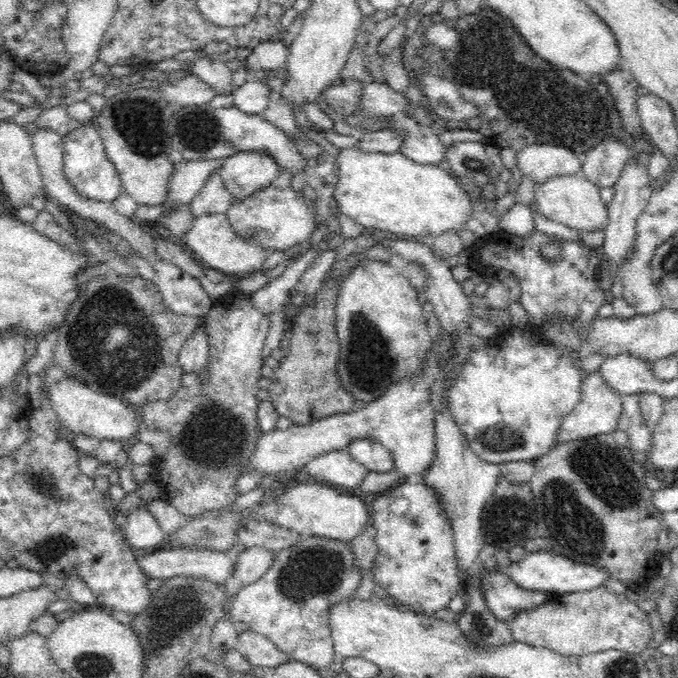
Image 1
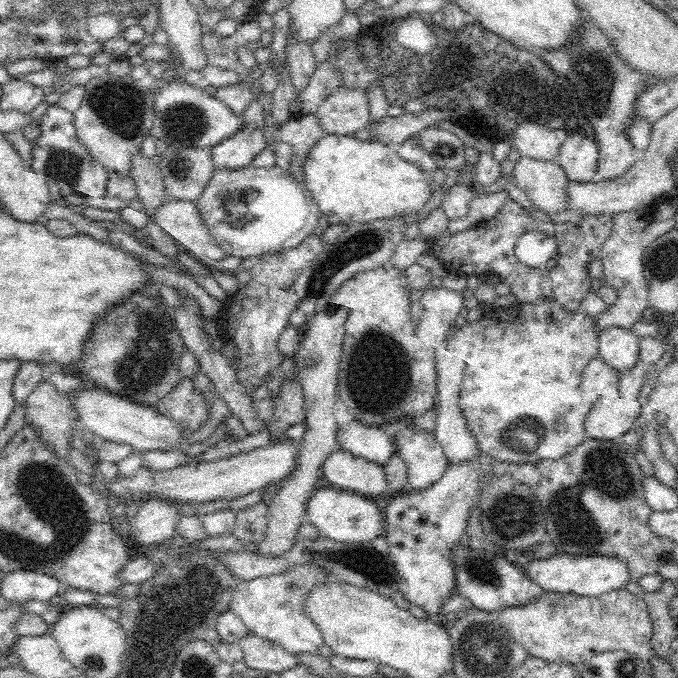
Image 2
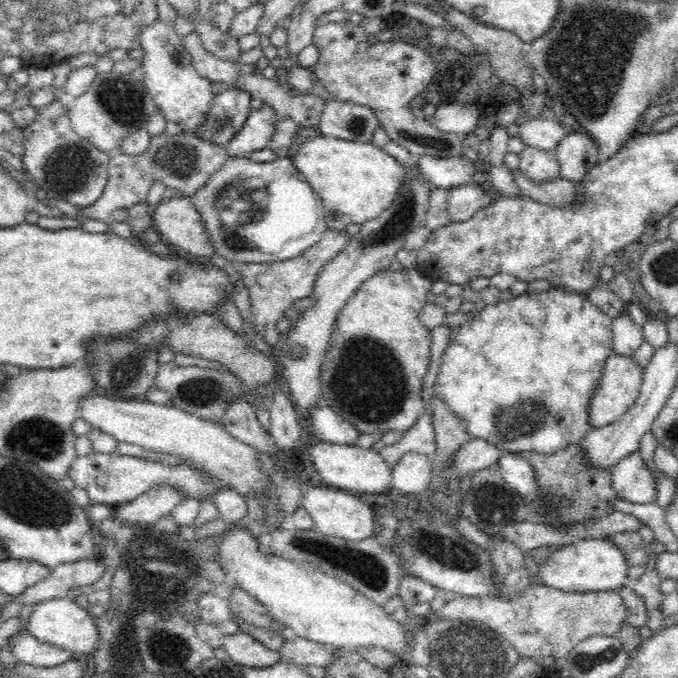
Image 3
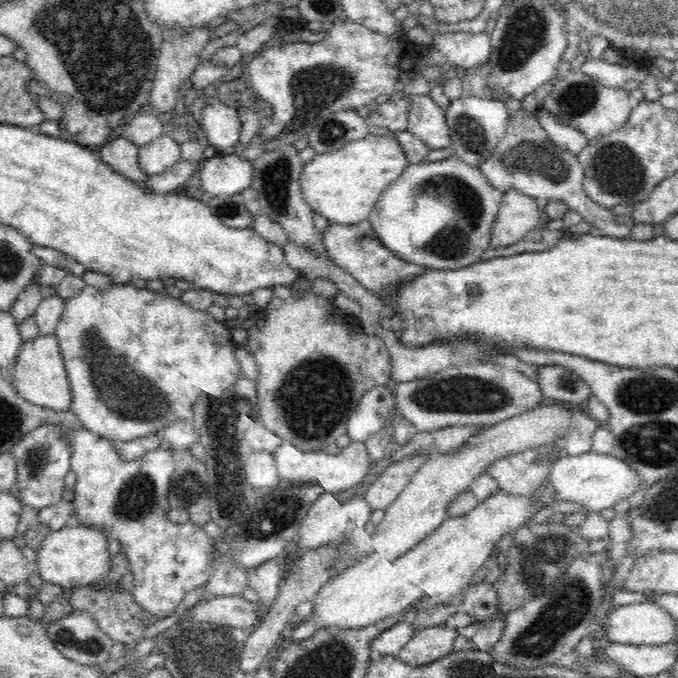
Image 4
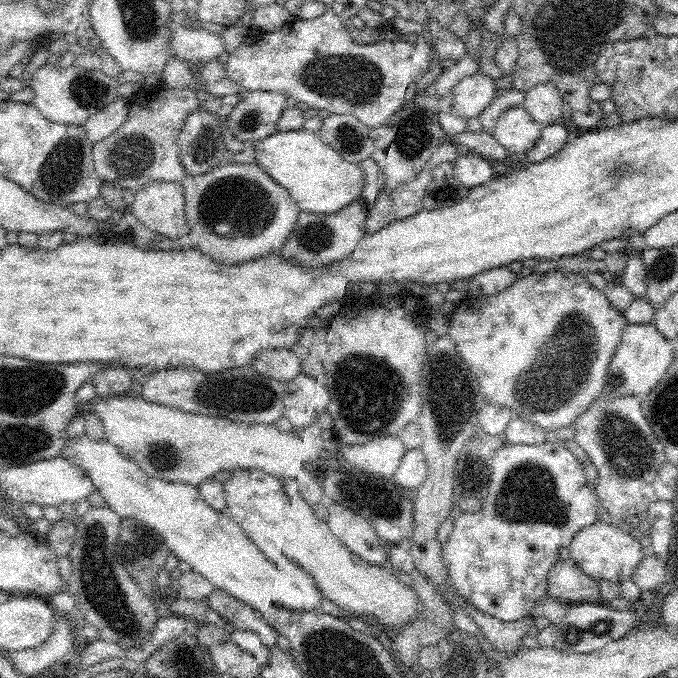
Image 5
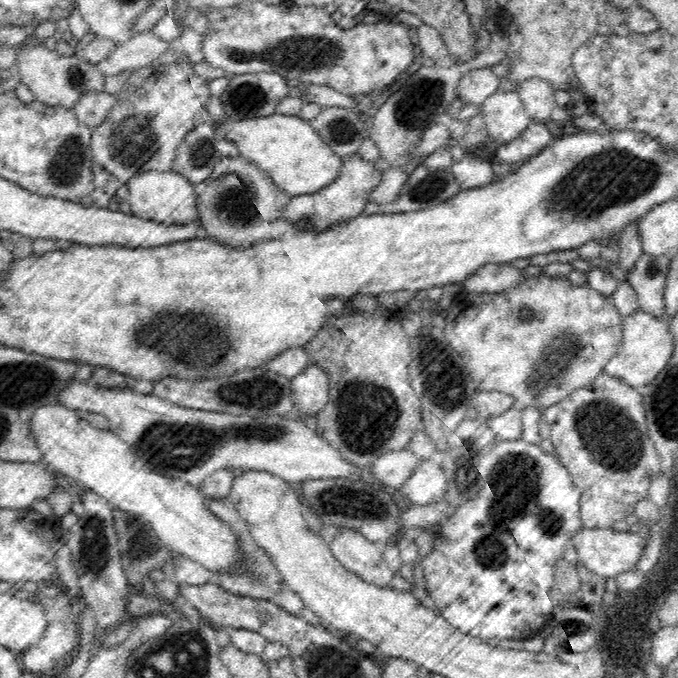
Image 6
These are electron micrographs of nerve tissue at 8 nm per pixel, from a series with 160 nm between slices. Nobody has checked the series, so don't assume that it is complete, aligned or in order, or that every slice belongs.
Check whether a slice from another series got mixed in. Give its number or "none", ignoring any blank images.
none

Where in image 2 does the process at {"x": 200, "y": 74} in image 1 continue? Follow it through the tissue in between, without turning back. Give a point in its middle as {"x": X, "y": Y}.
{"x": 179, "y": 19}

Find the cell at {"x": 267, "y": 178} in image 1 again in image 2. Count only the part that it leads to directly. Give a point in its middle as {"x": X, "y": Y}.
{"x": 237, "y": 152}

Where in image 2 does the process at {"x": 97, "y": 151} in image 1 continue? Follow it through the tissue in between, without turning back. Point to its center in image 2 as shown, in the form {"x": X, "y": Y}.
{"x": 66, "y": 170}

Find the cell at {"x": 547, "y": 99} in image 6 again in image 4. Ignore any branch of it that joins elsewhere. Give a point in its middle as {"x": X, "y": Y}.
{"x": 143, "y": 129}

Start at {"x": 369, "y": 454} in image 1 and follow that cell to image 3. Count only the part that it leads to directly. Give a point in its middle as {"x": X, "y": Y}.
{"x": 329, "y": 429}

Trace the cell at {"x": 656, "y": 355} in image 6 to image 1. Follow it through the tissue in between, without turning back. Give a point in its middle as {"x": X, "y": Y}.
{"x": 597, "y": 413}

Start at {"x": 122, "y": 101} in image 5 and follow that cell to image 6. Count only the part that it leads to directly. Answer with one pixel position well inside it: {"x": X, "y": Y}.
{"x": 92, "y": 110}

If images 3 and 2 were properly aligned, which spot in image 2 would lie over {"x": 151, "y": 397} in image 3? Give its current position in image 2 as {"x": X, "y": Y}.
{"x": 162, "y": 401}

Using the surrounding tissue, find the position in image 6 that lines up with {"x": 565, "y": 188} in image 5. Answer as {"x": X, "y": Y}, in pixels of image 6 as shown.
{"x": 559, "y": 189}

